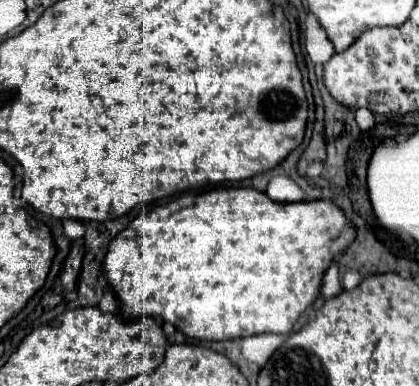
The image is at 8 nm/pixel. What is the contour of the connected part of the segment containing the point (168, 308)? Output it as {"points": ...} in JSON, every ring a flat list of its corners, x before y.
{"points":[[221,187,221,189,213,189,205,193,183,193,171,199,169,203,155,207,147,215,137,218,109,243,109,251,101,263,101,269,107,275,107,283,119,301,121,317,125,321,135,321,141,317,155,317,155,319,175,325,187,337,201,339,201,341,225,341,225,339,239,339,239,337,249,337,257,333,279,333,279,335,289,333,293,329,293,323,299,319,299,315,309,305,313,305,313,301,317,299,321,277,325,269,331,265,333,255,343,251,355,239,355,227,347,223,343,211,337,205,333,205,331,201,277,203,277,201,269,201,265,193,247,189,247,187,229,187,229,189]]}

